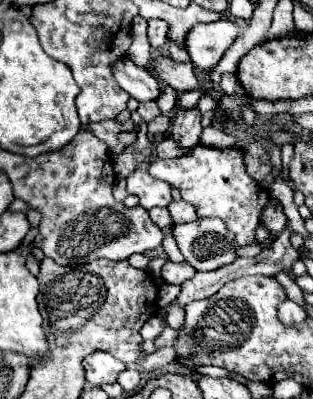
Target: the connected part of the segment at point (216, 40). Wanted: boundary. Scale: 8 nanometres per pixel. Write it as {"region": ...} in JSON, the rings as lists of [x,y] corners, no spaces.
{"region":[[[225,18],[211,24],[195,24],[185,36],[185,50],[193,66],[199,70],[215,68],[239,32],[241,28]]]}

